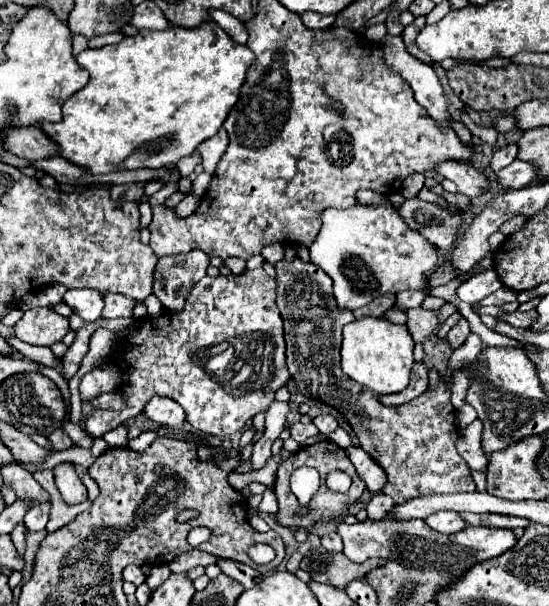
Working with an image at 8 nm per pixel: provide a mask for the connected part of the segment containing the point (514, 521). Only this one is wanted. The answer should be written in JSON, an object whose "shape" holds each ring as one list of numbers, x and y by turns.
{"shape":[[462,514,470,526,486,526,486,528,526,528,530,522,518,516,502,516,502,514]]}

